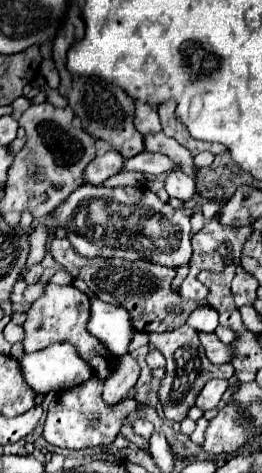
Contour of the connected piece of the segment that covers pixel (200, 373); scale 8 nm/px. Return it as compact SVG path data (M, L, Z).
M188 326L176 330L176 332L168 332L168 334L150 334L150 344L154 348L158 348L164 358L166 358L166 376L160 380L160 388L158 388L158 398L160 404L164 408L164 416L172 422L182 422L188 414L188 410L196 404L196 396L200 394L200 390L204 388L204 384L212 378L230 378L234 374L234 366L232 364L224 364L224 366L216 366L210 364L204 348L198 344L198 338L188 338Z

